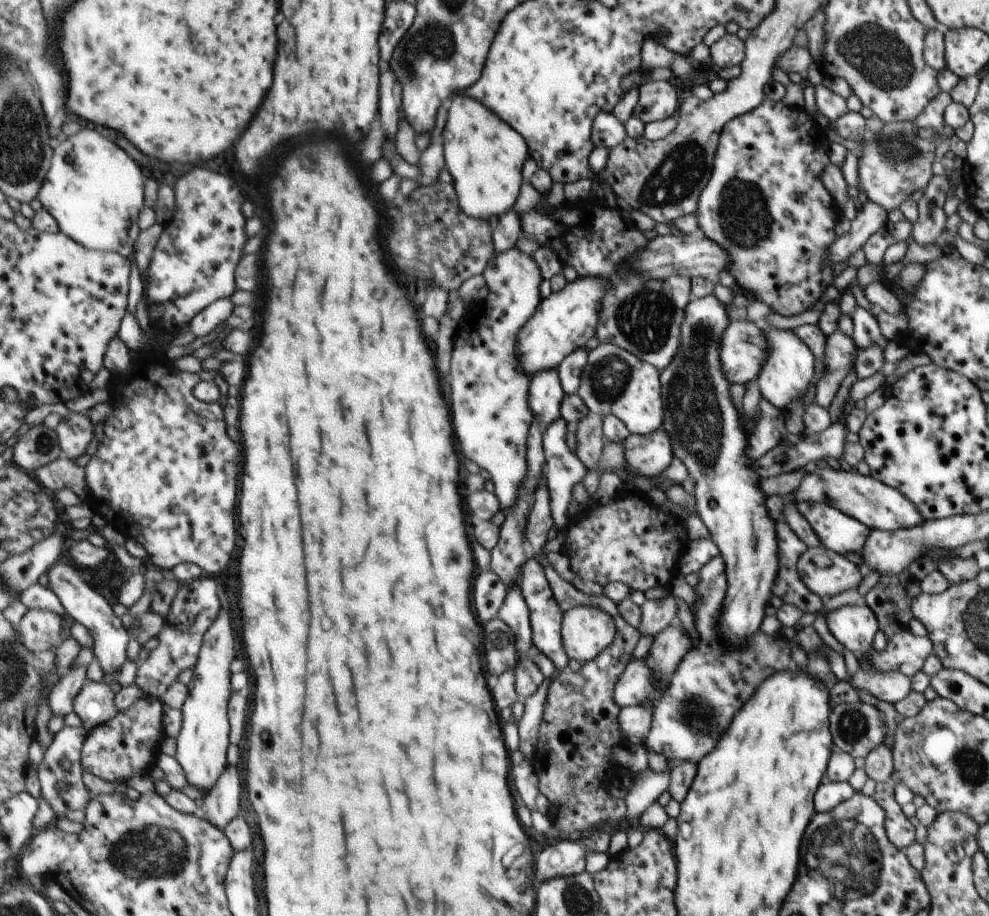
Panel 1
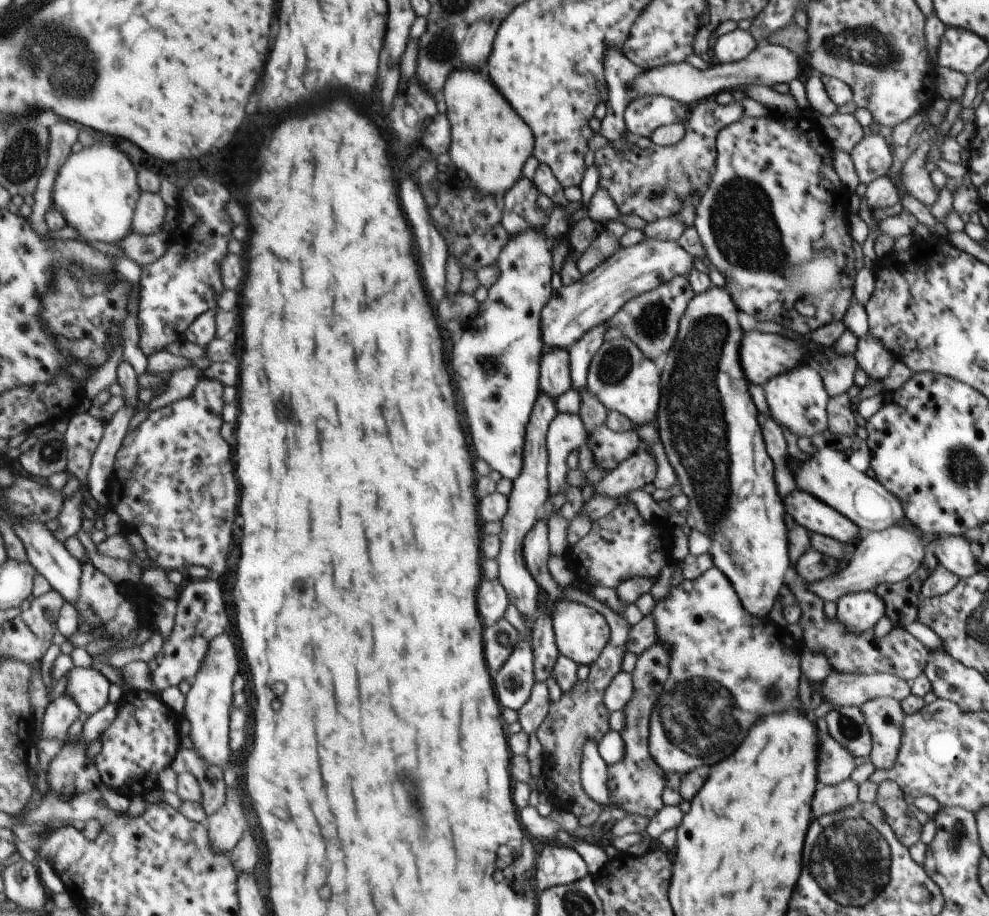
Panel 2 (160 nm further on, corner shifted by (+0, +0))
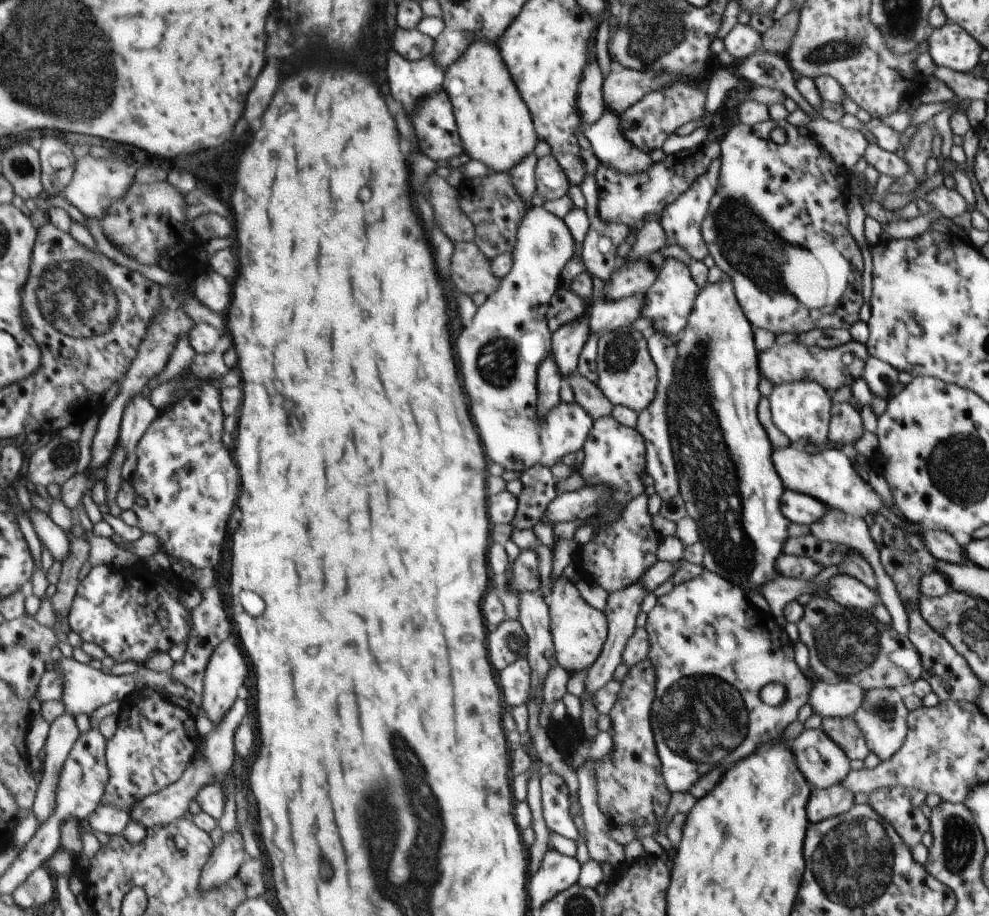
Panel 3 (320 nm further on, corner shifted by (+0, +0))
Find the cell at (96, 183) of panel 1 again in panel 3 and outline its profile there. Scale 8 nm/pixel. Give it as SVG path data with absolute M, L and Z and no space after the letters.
M87 155L87 158L77 161L73 180L64 190L63 197L83 212L87 218L95 217L101 222L107 208L117 198L123 198L133 183L133 176L129 174L129 166L123 160L117 160L113 156L110 156L109 160L95 160L93 156Z

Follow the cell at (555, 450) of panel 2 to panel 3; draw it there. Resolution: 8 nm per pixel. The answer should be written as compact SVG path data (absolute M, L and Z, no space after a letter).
M543 207L531 208L518 228L511 272L503 278L500 290L478 308L473 322L463 327L465 330L457 340L465 390L473 404L473 420L484 440L491 463L497 463L505 470L513 470L519 476L532 466L539 464L548 468L565 454L577 452L587 442L591 430L591 416L575 401L569 404L559 401L542 419L538 419L537 367L551 352L552 332L547 325L547 310L559 286L561 268L571 258L571 252L573 240L563 219Z

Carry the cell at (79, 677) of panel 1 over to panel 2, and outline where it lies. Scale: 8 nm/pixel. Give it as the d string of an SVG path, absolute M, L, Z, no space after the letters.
M67 694L51 701L42 721L42 738L49 740L57 738L66 743L70 736L69 729L81 716L81 711L77 703Z

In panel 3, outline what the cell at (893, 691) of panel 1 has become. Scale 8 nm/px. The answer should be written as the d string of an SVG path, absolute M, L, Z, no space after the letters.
M839 679L835 683L817 681L809 695L809 706L812 713L823 717L851 717L860 706L865 690Z

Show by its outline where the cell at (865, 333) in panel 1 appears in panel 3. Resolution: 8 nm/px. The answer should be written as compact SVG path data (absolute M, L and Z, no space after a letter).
M876 358L865 359L865 368L862 378L873 396L882 398L885 402L891 398L890 386L897 382L897 371L890 365Z

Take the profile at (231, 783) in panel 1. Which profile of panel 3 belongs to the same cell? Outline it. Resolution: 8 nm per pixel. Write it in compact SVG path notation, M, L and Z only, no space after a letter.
M235 829L231 834L225 834L224 841L213 849L212 858L202 872L200 889L209 893L227 884L238 876L247 857L241 832Z

